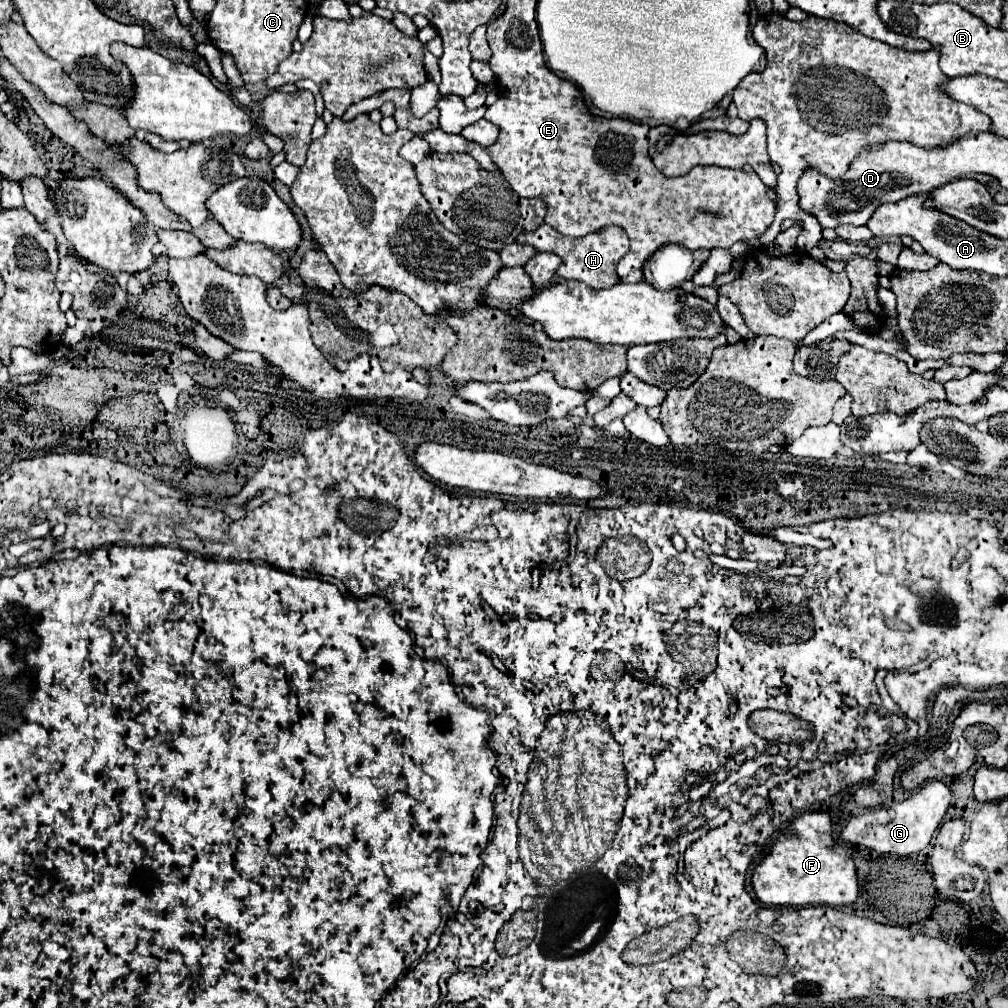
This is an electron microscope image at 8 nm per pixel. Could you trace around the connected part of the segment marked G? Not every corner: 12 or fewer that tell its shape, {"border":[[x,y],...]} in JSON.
{"border":[[951,790],[917,794],[853,817],[840,838],[909,856],[931,842]]}

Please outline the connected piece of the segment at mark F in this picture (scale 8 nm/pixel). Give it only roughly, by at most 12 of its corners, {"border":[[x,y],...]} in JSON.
{"border":[[825,812],[795,818],[755,868],[765,906],[847,906],[855,864]]}

